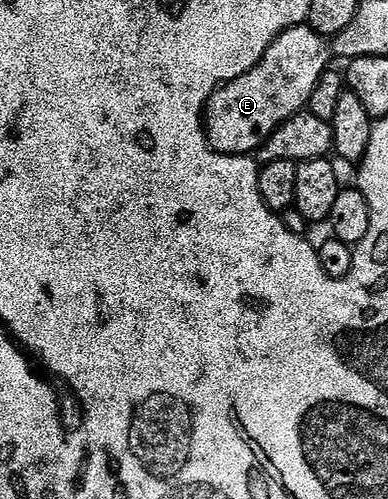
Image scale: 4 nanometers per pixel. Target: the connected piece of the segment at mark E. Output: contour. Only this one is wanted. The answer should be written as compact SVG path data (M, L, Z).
M307 26L288 28L265 50L259 62L250 70L246 70L246 74L242 74L238 78L228 81L227 84L223 84L221 88L217 88L215 94L204 105L204 137L208 139L209 146L215 152L222 153L223 156L246 156L259 153L260 147L266 142L266 138L270 138L270 134L274 134L274 130L278 130L278 126L282 126L282 122L294 118L298 113L307 109L308 103L310 102L310 94L314 94L314 86L318 86L318 78L322 78L322 74L329 71L331 65L328 64L332 60L332 52L328 49L328 44L329 41L325 37L315 35L312 29Z

